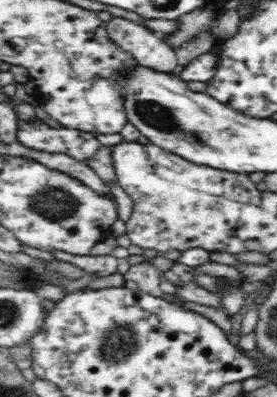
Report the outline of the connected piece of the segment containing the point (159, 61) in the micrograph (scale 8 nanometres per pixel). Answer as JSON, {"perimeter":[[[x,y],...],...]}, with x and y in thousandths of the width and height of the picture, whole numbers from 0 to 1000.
{"perimeter":[[[412,43],[379,60],[386,88],[437,123],[473,134],[505,166],[617,184],[643,164],[635,131],[574,83],[502,55]]]}

